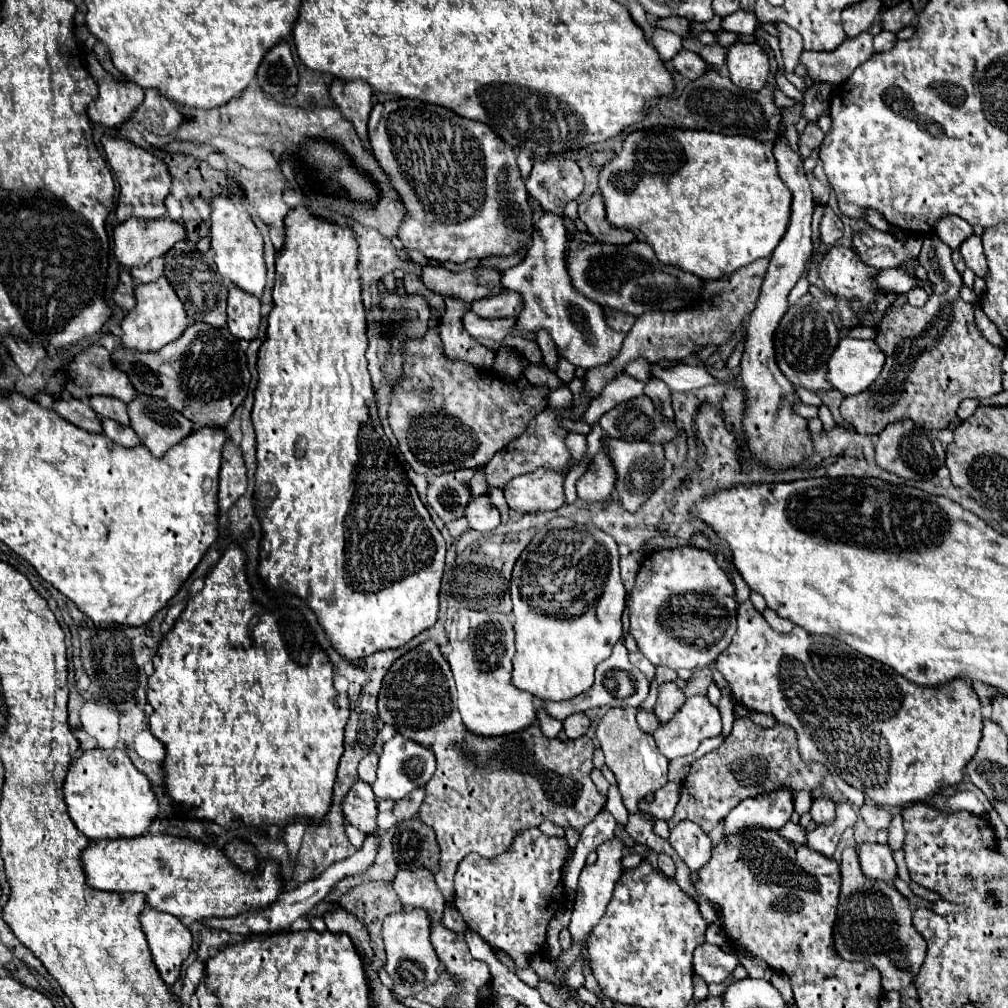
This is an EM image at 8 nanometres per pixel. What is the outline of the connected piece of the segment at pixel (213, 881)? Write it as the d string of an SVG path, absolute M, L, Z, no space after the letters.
M140 833L136 837L94 839L82 851L86 881L92 889L116 893L144 893L146 905L170 913L178 919L214 919L236 917L250 909L264 909L282 891L278 863L266 861L256 873L236 869L220 849L200 845L186 837L170 833Z

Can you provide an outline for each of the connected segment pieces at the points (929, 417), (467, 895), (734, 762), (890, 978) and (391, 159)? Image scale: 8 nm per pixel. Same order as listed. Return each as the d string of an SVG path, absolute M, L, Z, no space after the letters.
M936 233L924 237L924 245L918 255L918 263L926 269L930 283L932 283L932 291L942 303L926 303L920 311L906 311L906 315L904 315L904 307L886 311L884 319L878 325L878 337L874 339L886 353L884 371L866 391L846 397L840 407L842 417L856 431L876 435L888 423L892 423L896 419L904 419L904 417L912 417L916 421L916 425L920 425L928 431L938 431L952 423L962 399L966 399L966 397L982 399L982 397L992 397L1002 391L1000 365L1004 359L1004 351L1000 347L994 347L992 343L988 343L984 339L984 335L980 333L980 329L976 327L972 303L964 303L960 297L962 277L954 269L950 253L952 253L952 249L948 249L948 245L944 245L944 241L940 241L940 237Z
M538 827L522 829L514 837L506 853L494 859L484 859L480 855L466 855L460 861L458 871L454 875L454 883L456 883L454 905L464 917L468 929L476 931L494 949L506 951L520 969L526 969L528 957L546 947L548 923L554 917L554 913L566 903L566 893L562 885L562 867L568 855L570 855L570 847L566 837L548 837Z
M744 717L734 721L732 733L718 749L706 753L692 763L690 773L682 783L680 801L672 821L690 819L708 834L720 821L716 819L716 811L730 811L744 797L756 797L756 793L766 793L768 789L778 789L784 785L790 785L794 791L812 791L826 773L828 771L824 769L824 765L816 761L802 761L792 727L776 723L776 727L766 729L754 725L750 717Z
M856 849L842 851L842 887L838 901L838 917L834 923L834 949L850 961L860 959L872 963L882 975L884 991L900 991L908 987L926 957L926 941L912 925L910 901L886 881L872 881L860 871Z
M392 99L392 101L374 105L374 109L370 113L370 121L368 121L368 133L370 133L370 147L376 155L376 159L380 161L382 169L390 175L394 189L402 195L402 201L408 209L408 217L402 221L400 233L398 233L398 237L406 249L422 251L426 257L436 259L436 261L466 263L468 259L474 259L474 257L482 259L488 255L510 255L532 243L532 211L528 211L528 193L526 193L526 185L520 179L516 155L514 155L512 147L508 143L504 143L488 125L464 119L464 117L456 115L454 111L440 107L440 105L430 105L424 101L416 101L416 99Z

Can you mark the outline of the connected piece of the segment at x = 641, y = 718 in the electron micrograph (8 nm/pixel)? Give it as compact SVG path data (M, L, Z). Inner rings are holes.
M638 709L638 725L640 725L640 729L644 729L644 731L648 731L651 735L660 725L660 721L658 721L658 717L654 715L654 711L644 711L644 709Z

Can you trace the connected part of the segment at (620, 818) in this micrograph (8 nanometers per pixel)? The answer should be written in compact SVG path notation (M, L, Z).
M608 789L608 805L606 809L616 817L618 823L624 823L624 803L620 801L618 789Z

